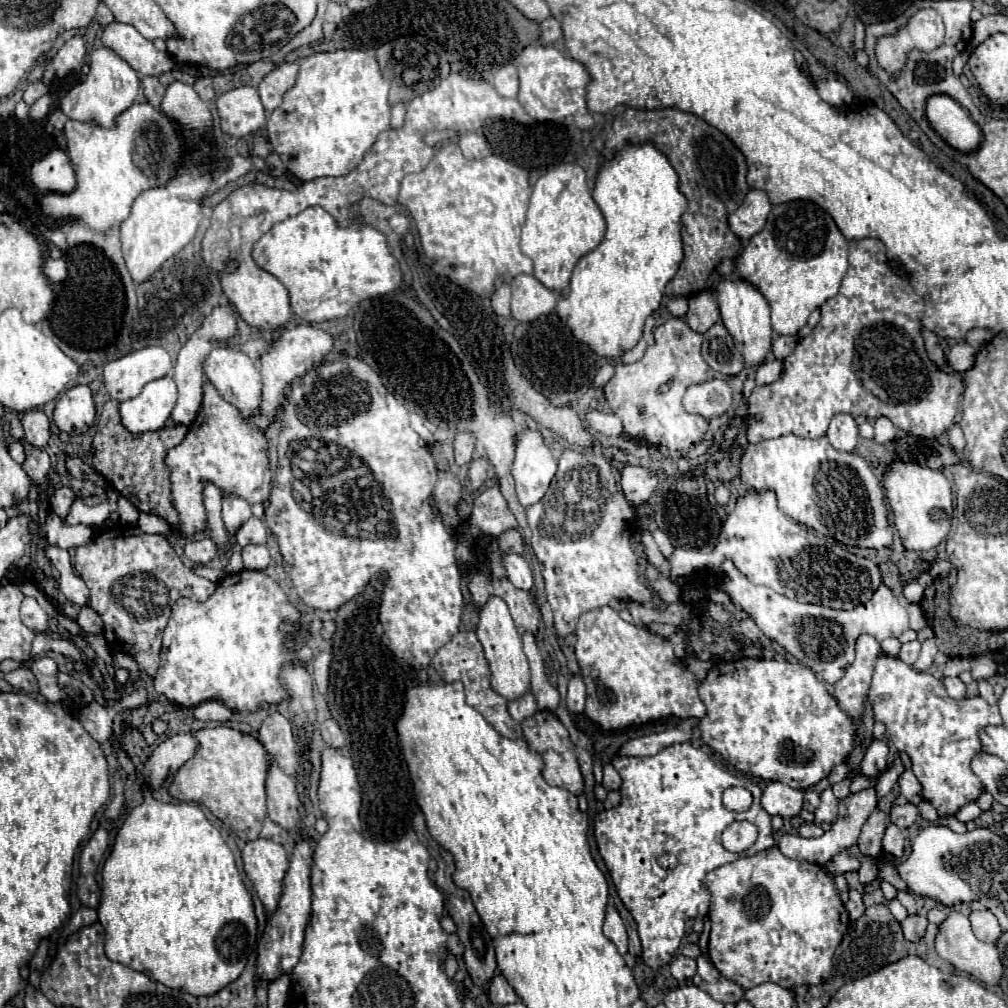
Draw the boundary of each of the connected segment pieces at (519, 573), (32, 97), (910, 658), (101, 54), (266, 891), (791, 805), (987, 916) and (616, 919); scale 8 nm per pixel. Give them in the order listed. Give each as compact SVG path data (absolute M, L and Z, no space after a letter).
M505 552L503 554L503 566L505 566L507 578L513 586L517 586L521 590L531 590L531 586L533 586L531 570L529 570L529 566L521 554Z
M33 82L33 84L27 84L25 92L23 92L23 102L25 104L33 104L37 98L41 98L43 94L47 94L47 86L43 82Z
M915 640L915 642L907 642L907 644L901 646L899 660L907 662L909 666L913 666L915 660L917 660L917 656L919 656L919 650L921 650L921 642L919 642L919 640Z
M101 46L91 52L91 72L87 74L87 78L83 82L75 84L59 100L59 110L71 120L97 122L97 124L109 128L109 126L113 126L113 118L135 102L137 92L139 92L137 72L123 58L119 58L111 48Z
M257 838L245 842L241 856L245 874L249 874L249 880L255 884L257 896L263 902L265 910L269 914L275 912L281 896L281 880L289 868L285 848L269 838Z
M769 782L767 788L763 790L763 798L761 798L761 806L771 814L779 814L783 818L791 818L791 816L799 816L799 812L803 810L803 790L795 790L789 788L787 784L781 782Z
M981 910L981 912L971 912L969 914L969 920L971 920L971 926L973 926L973 932L979 940L983 942L991 942L995 944L999 940L999 936L1003 934L997 918L993 912L989 910Z
M609 906L607 908L607 918L603 924L603 934L617 946L619 954L627 954L627 932L625 932L625 924L619 916L619 912Z

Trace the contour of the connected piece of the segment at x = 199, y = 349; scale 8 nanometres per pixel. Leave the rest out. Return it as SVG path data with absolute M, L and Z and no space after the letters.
M227 304L227 306L215 306L213 312L207 318L203 318L201 326L189 336L189 340L181 348L181 352L177 356L177 364L173 368L173 380L177 382L177 388L179 388L179 400L177 400L175 410L171 412L171 418L175 424L189 426L195 420L195 414L199 414L199 406L203 400L203 390L201 390L203 362L213 348L227 346L227 340L231 340L235 334L237 334L237 310L233 304Z

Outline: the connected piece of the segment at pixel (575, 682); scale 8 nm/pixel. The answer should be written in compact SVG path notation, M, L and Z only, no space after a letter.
M573 676L569 680L567 710L569 710L569 714L583 714L583 710L585 710L585 684L579 676Z

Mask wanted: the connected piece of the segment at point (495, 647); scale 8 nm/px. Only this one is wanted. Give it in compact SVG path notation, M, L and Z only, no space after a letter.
M491 596L485 606L481 608L479 614L479 624L477 624L477 638L485 650L485 658L489 660L491 666L491 686L495 692L505 696L507 700L515 700L521 694L527 692L529 688L529 666L527 658L521 648L521 636L517 632L507 604L499 596Z

